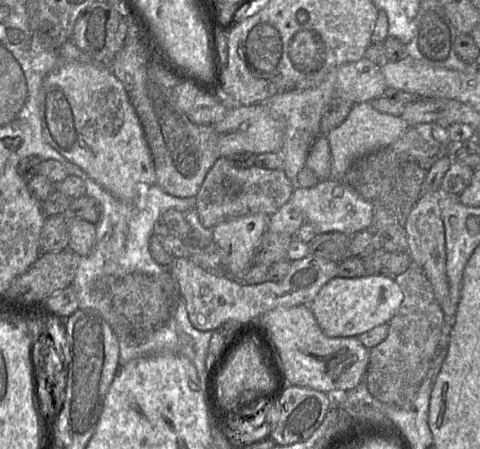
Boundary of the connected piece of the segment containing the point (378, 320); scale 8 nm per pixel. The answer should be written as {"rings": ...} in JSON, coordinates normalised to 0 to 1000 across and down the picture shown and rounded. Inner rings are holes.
{"rings":[[[767,610],[746,619],[698,617],[665,646],[644,677],[658,715],[683,751],[746,751],[775,731],[808,722],[840,670],[827,626],[798,610]]]}

